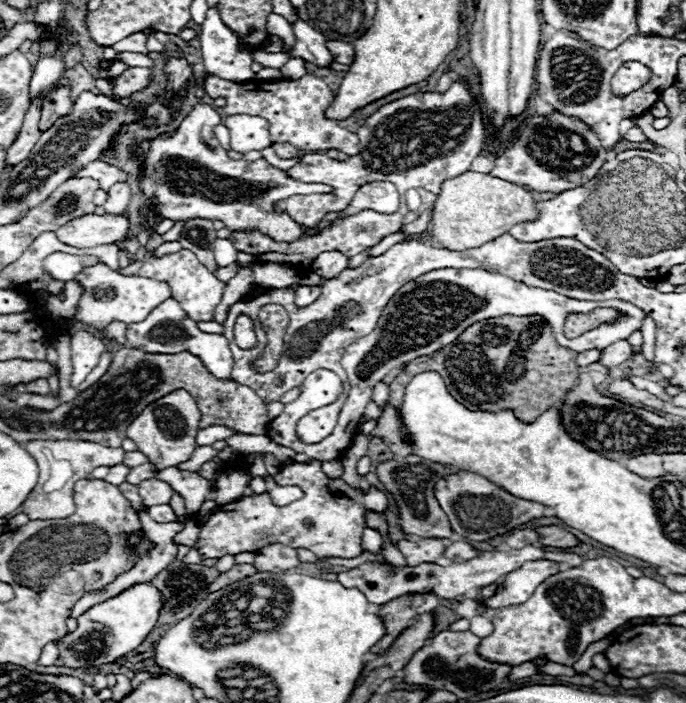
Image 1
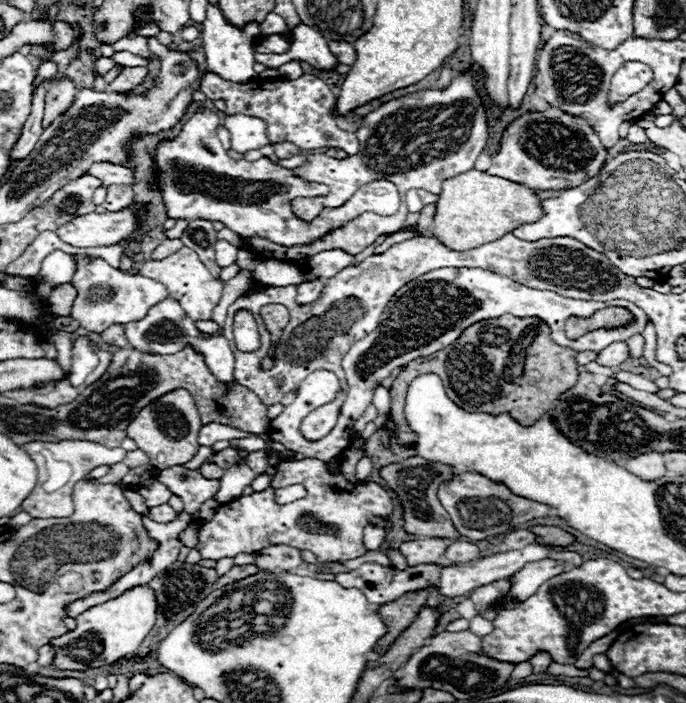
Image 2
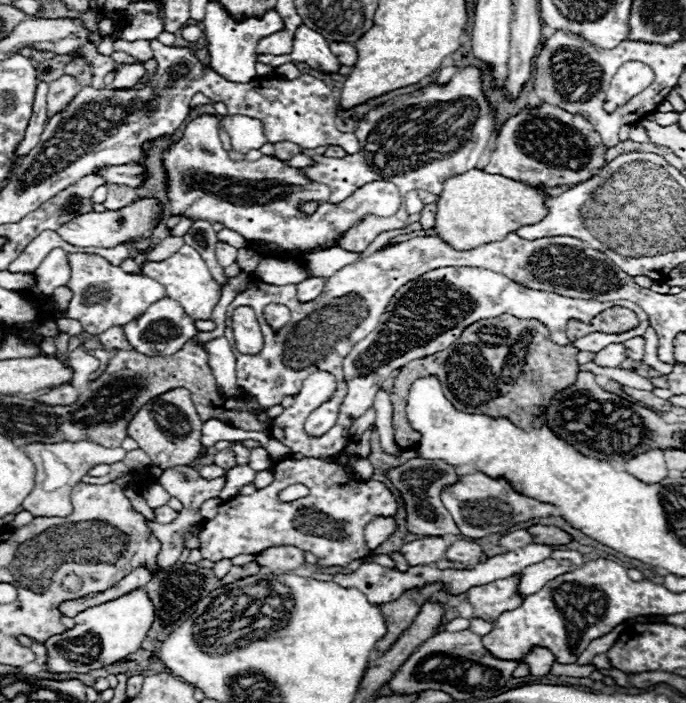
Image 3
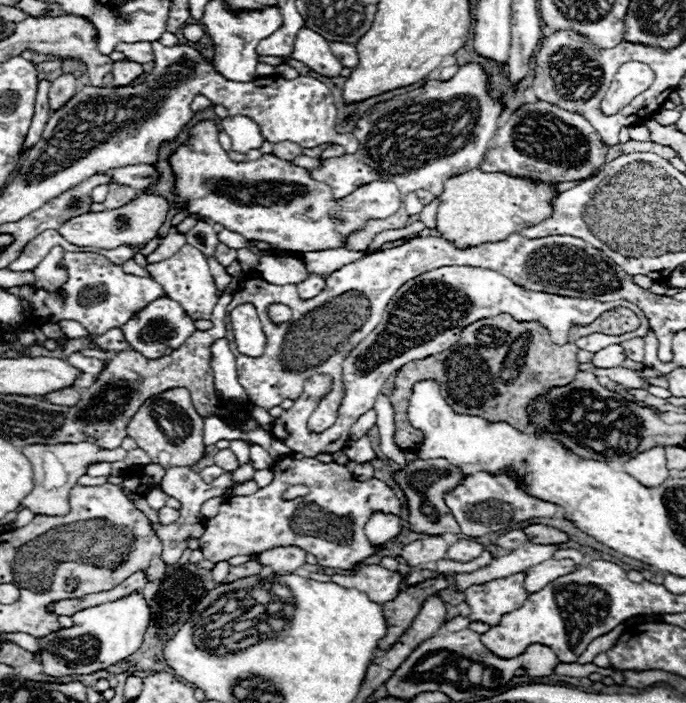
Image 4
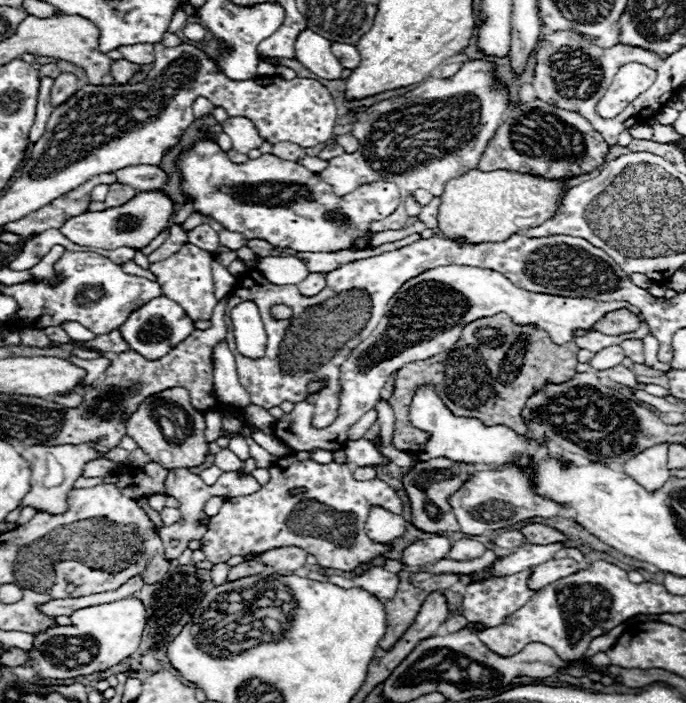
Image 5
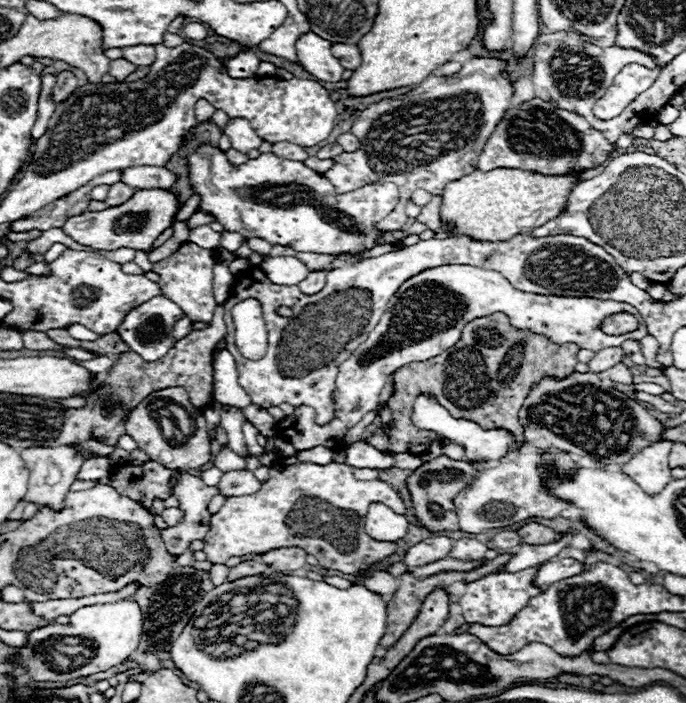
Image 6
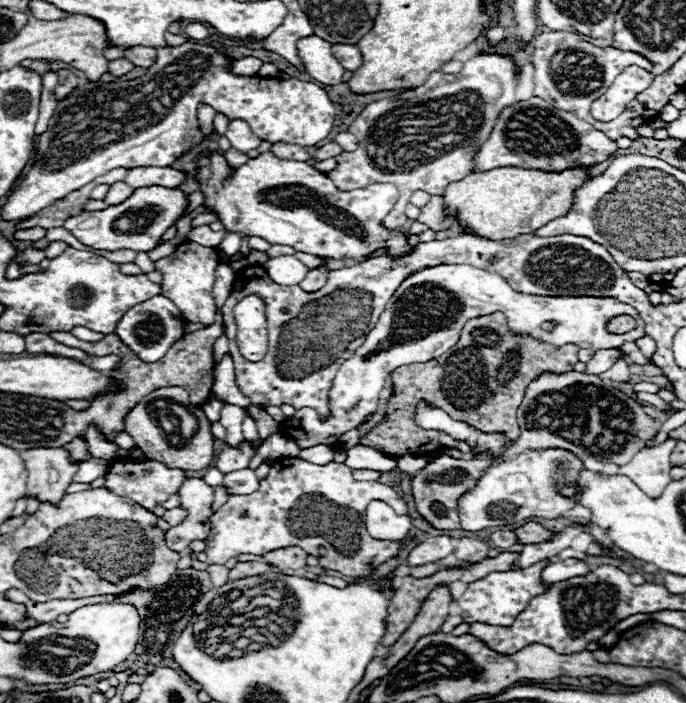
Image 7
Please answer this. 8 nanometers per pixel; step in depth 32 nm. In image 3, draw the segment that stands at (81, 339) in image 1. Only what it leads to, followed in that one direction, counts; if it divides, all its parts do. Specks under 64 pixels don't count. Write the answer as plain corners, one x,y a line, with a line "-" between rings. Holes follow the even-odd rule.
78,346
76,350
72,350
72,368
74,368
74,376
72,376
72,386
84,386
88,382
88,376
98,368
98,358
88,354
84,346

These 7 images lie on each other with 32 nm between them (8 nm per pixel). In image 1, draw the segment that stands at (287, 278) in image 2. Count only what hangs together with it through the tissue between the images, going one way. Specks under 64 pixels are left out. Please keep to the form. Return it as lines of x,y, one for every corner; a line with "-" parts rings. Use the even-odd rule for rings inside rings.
256,264
254,280
260,288
286,288
290,284
296,284
300,276
294,268
288,268
286,264

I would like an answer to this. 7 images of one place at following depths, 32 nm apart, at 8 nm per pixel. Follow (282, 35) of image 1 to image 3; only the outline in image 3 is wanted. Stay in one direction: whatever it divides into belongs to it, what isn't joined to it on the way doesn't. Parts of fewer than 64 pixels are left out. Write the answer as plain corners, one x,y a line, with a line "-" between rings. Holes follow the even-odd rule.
208,2
206,6
206,18
202,20
202,32
204,38
208,42
216,40
216,52
210,52
210,62
208,66
218,72
220,76
232,80
232,82
250,82
252,78
256,78
254,72
254,64
256,64
256,44
264,38
270,36
272,32
280,32
284,30
284,20
276,10
268,10
264,14
264,18
248,18
244,22
234,22
228,18
228,14
224,12
224,8
220,6
220,2
212,4

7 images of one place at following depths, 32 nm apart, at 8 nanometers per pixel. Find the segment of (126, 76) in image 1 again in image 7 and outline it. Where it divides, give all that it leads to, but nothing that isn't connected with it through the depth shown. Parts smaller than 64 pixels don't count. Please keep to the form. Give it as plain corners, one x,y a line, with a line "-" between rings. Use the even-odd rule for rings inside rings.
126,58
112,60
112,62
108,64
108,72
110,72
112,76
116,76
116,78
124,76
124,74
126,74
126,72
130,72
130,70
134,70
134,64
132,64
132,62
128,62

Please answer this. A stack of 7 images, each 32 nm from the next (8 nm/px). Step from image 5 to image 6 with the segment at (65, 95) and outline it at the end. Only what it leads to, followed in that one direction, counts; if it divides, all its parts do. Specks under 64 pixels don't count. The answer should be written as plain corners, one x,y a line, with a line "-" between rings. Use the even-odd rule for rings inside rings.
60,72
56,78
56,86
52,88
52,100
56,104
64,102
78,88
78,78
72,72

